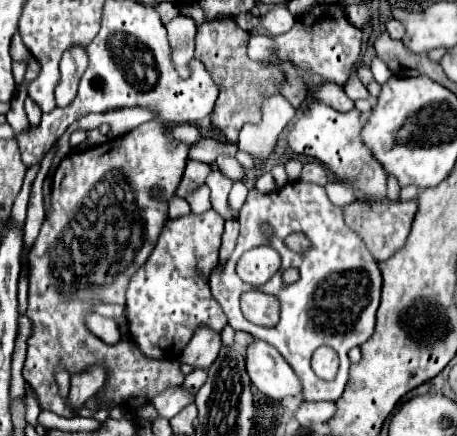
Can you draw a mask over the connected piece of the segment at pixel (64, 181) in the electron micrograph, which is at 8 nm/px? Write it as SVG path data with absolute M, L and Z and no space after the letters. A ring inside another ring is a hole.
M158 120L147 121L133 129L131 133L117 137L113 141L89 147L85 151L73 151L61 159L53 177L53 211L45 217L41 233L35 241L35 249L29 255L29 309L27 315L33 321L33 335L27 341L27 359L23 367L25 381L35 389L41 409L53 411L63 417L73 417L73 411L65 411L65 399L57 393L57 383L53 377L53 367L63 361L69 373L83 371L91 363L103 363L109 369L103 391L99 393L101 403L117 407L123 403L131 407L145 405L153 395L171 385L183 385L185 375L181 373L181 363L175 359L153 361L143 359L143 355L133 347L133 343L107 345L97 339L83 323L93 303L125 303L125 287L131 275L147 261L151 255L159 231L167 221L167 199L175 195L187 163L189 145L173 139L169 135L169 125Z

